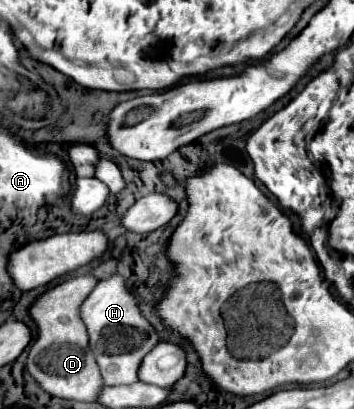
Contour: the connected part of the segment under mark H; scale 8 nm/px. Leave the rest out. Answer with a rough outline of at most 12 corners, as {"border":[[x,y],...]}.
{"border":[[114,274],[80,306],[108,386],[160,342]]}

